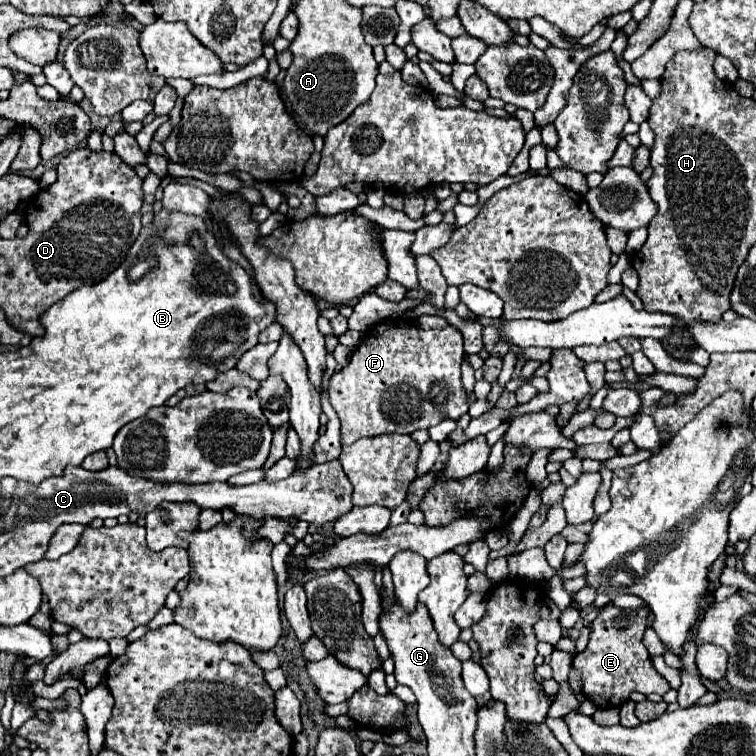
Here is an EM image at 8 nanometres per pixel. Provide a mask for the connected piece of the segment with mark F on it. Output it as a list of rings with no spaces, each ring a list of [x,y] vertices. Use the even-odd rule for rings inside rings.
[[[390,319],[372,327],[364,339],[350,363],[330,381],[330,405],[342,423],[342,445],[384,433],[410,435],[468,411],[468,393],[460,379],[462,335],[456,327],[424,330],[408,319]]]

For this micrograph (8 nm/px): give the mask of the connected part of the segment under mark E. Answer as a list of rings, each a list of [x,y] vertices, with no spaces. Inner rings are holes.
[[[612,603],[600,609],[598,617],[590,625],[590,639],[582,653],[572,659],[572,665],[580,669],[584,679],[584,695],[596,703],[596,707],[620,707],[628,701],[632,691],[650,695],[664,695],[670,685],[652,667],[650,655],[642,645],[644,629],[648,627],[648,607],[620,609]]]

